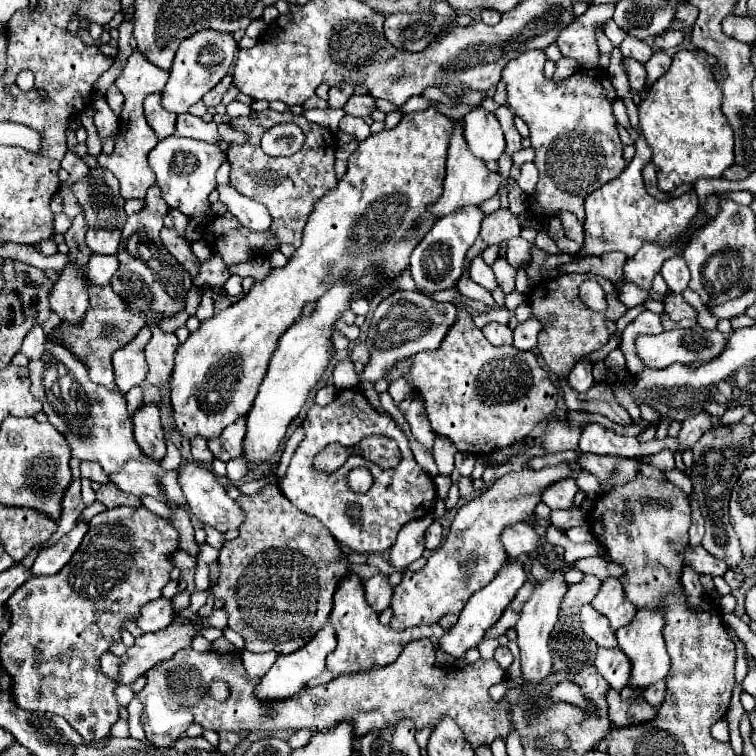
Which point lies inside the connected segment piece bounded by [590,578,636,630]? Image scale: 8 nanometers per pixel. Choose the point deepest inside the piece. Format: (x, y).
(611, 601)

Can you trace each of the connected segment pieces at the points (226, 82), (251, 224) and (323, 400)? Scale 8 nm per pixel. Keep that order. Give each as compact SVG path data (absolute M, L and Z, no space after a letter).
M228 74L228 76L224 76L222 78L222 82L212 90L212 92L208 92L204 98L202 98L202 102L208 106L208 108L216 108L220 102L222 102L222 96L228 92L232 88L232 76Z
M228 184L217 185L216 190L220 192L220 200L228 206L228 212L232 212L244 226L257 232L263 232L270 227L272 218L268 216L264 205L242 196Z
M326 384L326 386L322 386L322 388L316 392L314 402L320 404L320 406L326 406L326 404L330 404L330 402L334 400L334 396L336 396L336 388L334 388L332 384Z

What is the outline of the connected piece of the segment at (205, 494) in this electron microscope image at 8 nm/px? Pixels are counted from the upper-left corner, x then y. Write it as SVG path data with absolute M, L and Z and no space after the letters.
M192 462L192 464L180 464L180 488L188 500L190 512L206 526L212 526L220 532L226 530L238 530L240 524L244 522L244 510L236 500L232 500L222 486L222 482L204 466Z

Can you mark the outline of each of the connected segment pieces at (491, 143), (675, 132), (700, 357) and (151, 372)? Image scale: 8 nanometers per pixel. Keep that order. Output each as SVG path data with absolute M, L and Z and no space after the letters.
M482 106L474 108L462 118L462 128L464 140L476 158L492 162L504 154L504 134L492 112L486 112Z
M680 50L674 54L672 64L648 94L638 104L640 130L652 150L652 162L658 172L658 188L662 192L674 192L680 184L694 184L700 178L720 178L722 172L734 164L734 134L728 120L720 112L720 88L716 86L712 66L714 58L702 50Z
M700 324L692 328L678 328L670 332L662 332L656 336L638 336L636 338L636 348L638 356L644 360L646 368L668 368L670 364L694 364L694 362L708 362L720 356L720 352L726 348L728 336L724 336L718 330L704 330Z
M154 328L152 340L144 348L146 364L148 364L146 380L150 384L158 384L172 374L176 348L178 348L176 334L168 334L168 332L162 332L160 328Z

